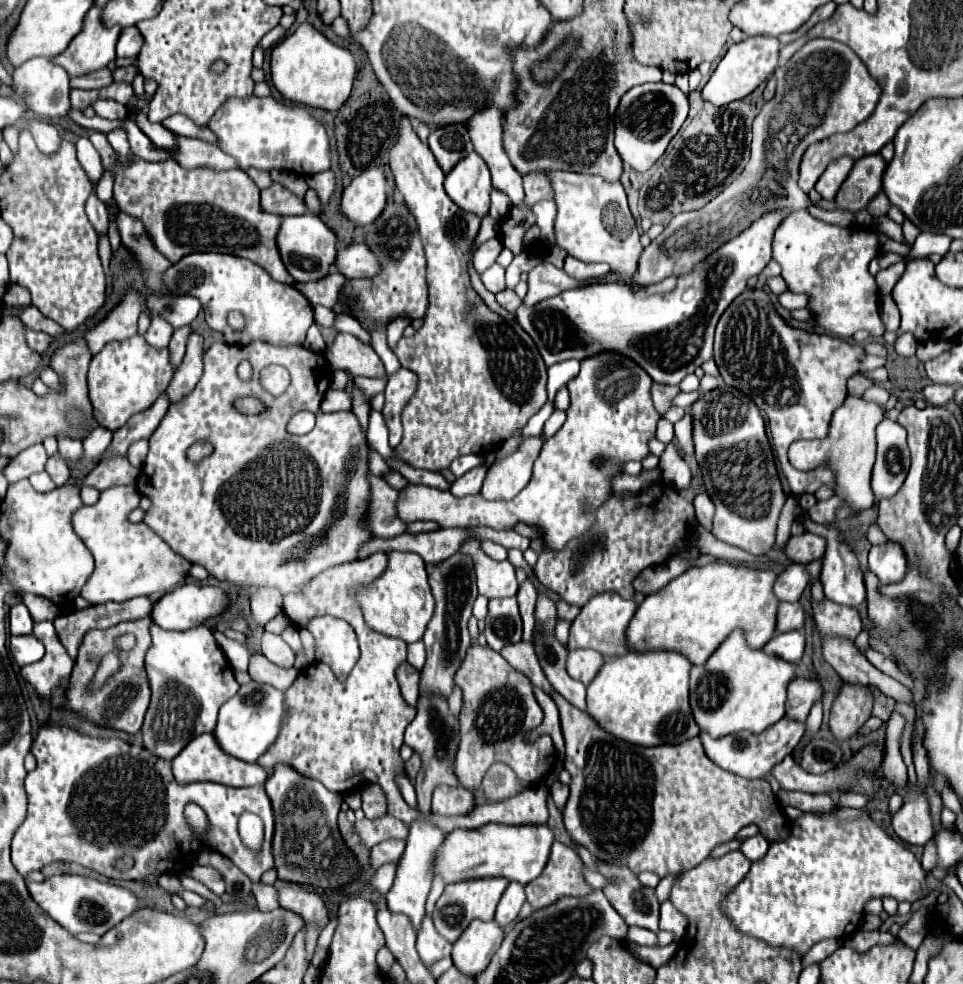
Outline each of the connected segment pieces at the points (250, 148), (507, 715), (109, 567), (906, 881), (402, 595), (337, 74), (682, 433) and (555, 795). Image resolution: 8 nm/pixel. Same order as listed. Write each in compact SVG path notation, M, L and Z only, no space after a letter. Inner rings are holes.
M250 95L250 99L226 99L206 127L218 135L218 147L232 155L242 169L278 169L294 171L298 175L314 175L330 169L328 135L322 123L304 107L286 107L272 97L260 99L256 95Z
M472 645L454 679L464 691L464 707L460 711L460 747L456 755L456 775L466 789L476 789L482 775L496 761L510 765L524 781L524 787L538 785L556 763L556 749L550 737L526 743L524 735L542 723L542 709L534 697L532 683L514 669L500 653L490 647Z
M136 485L115 486L100 493L98 503L80 507L72 515L72 527L94 555L96 567L82 589L82 597L96 603L128 601L138 595L166 595L180 585L188 573L188 561L176 555L144 523L130 523L128 513L139 507L141 494Z
M836 809L830 815L806 813L796 819L790 837L770 843L768 853L760 861L752 863L742 883L726 897L724 911L742 933L806 955L816 941L830 937L840 939L854 933L862 921L862 909L868 899L890 895L896 901L916 903L928 893L930 887L926 885L924 869L904 845L890 839L866 811Z
M390 551L386 571L382 571L374 583L368 583L368 587L356 587L350 591L350 595L354 595L354 599L360 603L366 625L382 635L396 637L406 643L422 639L426 625L434 613L434 597L428 585L424 559L410 551Z
M302 23L292 35L284 37L270 53L270 75L274 87L288 101L316 109L336 111L350 97L356 77L356 63L350 51L330 43L310 23Z
M686 411L684 417L674 425L674 431L676 431L676 439L678 439L678 445L684 451L684 455L692 455L694 441L692 441L692 415L690 415L690 411Z
M556 781L556 783L550 787L550 797L554 799L554 805L558 807L558 811L562 811L564 805L566 805L566 799L568 799L568 787L562 785L560 781Z

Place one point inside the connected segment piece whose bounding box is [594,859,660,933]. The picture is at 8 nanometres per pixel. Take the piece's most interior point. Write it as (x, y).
(637, 904)

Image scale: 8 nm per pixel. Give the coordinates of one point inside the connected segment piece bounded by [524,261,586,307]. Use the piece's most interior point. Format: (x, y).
(544, 281)

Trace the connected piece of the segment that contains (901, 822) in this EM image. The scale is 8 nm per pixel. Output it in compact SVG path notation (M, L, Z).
M920 791L914 799L906 799L900 811L892 815L892 827L908 845L926 845L934 837L930 807Z

